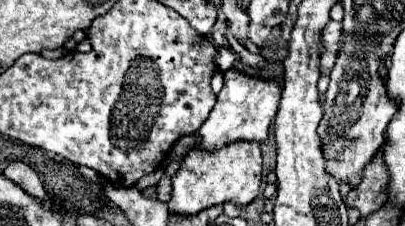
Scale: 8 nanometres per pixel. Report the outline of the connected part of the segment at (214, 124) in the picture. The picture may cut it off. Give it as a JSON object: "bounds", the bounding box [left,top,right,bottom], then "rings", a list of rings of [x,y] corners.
{"bounds":[172,68,282,158],"rings":[[[230,68],[224,74],[224,88],[218,94],[216,106],[212,108],[210,116],[206,118],[206,122],[200,126],[200,130],[196,134],[184,136],[176,142],[172,156],[180,158],[186,148],[194,148],[196,144],[202,144],[202,148],[206,148],[206,150],[218,150],[224,144],[230,144],[236,140],[264,142],[268,138],[268,128],[278,112],[280,98],[282,98],[282,80],[250,76],[236,68]]]}

